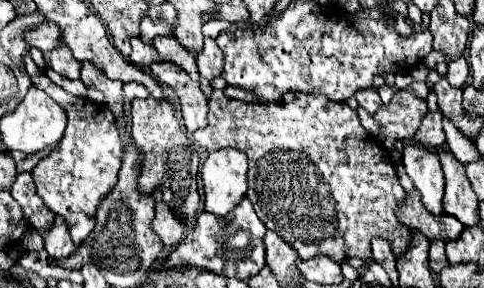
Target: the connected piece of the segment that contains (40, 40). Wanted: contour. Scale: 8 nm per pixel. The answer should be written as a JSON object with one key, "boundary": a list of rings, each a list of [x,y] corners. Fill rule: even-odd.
{"boundary":[[[46,21],[40,31],[28,31],[28,43],[40,51],[52,51],[60,45],[60,27],[52,21]]]}

